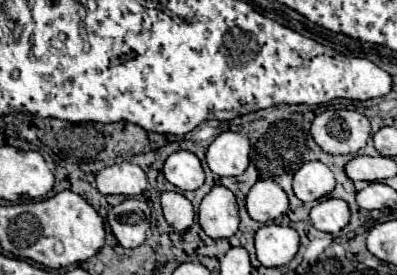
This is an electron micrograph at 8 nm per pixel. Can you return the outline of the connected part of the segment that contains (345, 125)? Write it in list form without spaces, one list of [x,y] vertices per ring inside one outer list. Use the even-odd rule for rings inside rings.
[[[353,109],[323,111],[311,123],[311,137],[331,155],[349,155],[365,147],[371,135],[371,125],[365,115]]]

